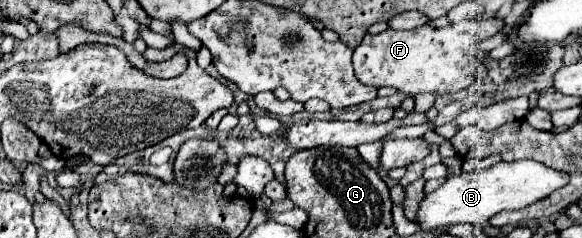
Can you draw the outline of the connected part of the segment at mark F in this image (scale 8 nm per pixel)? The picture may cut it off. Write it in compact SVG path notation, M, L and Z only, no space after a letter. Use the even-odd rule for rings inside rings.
M475 18L475 20L463 20L459 24L447 24L445 28L433 28L429 22L421 28L413 30L393 30L387 28L381 34L365 34L363 42L353 52L353 66L355 74L363 84L381 88L381 86L393 86L405 94L411 94L415 98L415 112L427 112L435 102L437 94L445 92L457 92L461 88L471 86L477 78L483 78L487 74L485 70L485 52L479 50L479 42L485 38L495 36L503 28L503 22L499 18Z

